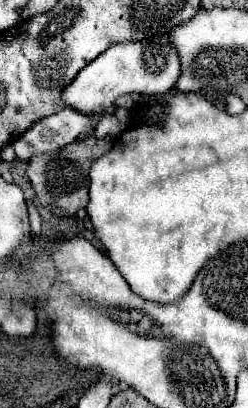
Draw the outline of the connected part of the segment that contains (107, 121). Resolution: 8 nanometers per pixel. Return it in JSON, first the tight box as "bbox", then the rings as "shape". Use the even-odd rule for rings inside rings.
{"bbox":[95,114,125,138],"shape":[[[105,114],[95,126],[95,136],[105,138],[107,134],[121,134],[123,130],[125,130],[125,126],[115,118],[115,114]]]}

